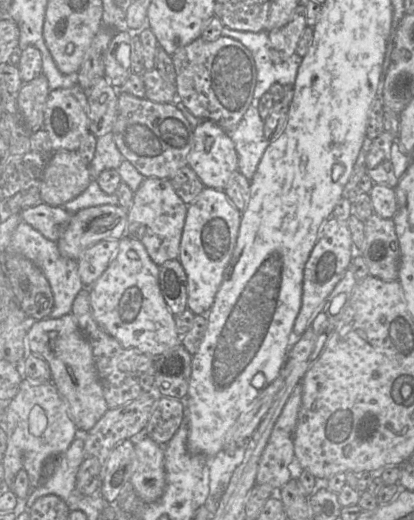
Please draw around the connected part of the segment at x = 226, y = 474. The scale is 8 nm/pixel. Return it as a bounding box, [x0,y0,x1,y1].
[206,443,247,496]

